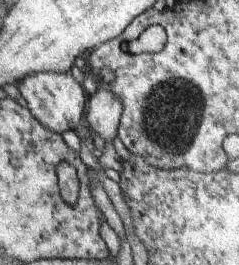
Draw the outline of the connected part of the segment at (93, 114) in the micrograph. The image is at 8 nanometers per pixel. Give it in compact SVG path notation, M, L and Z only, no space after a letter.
M98 89L96 94L88 97L85 119L91 130L103 140L119 137L119 126L124 110L120 96L114 92Z

